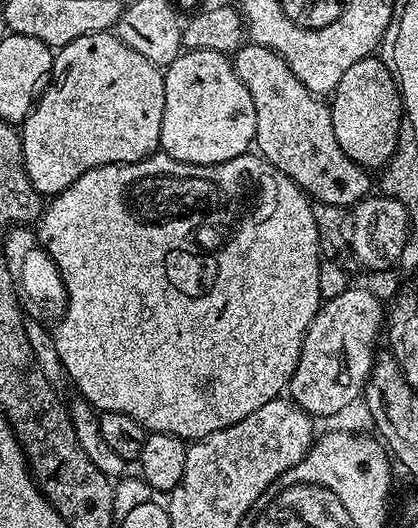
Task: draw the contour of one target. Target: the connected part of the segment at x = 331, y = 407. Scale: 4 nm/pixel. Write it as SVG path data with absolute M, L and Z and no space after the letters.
M349 286L347 291L338 293L338 297L321 302L314 321L310 321L307 333L304 334L302 349L298 357L296 372L288 382L286 391L291 402L297 403L308 415L336 415L344 411L352 402L361 398L364 383L372 372L374 352L377 350L376 338L381 338L382 328L386 323L386 311L364 287Z

